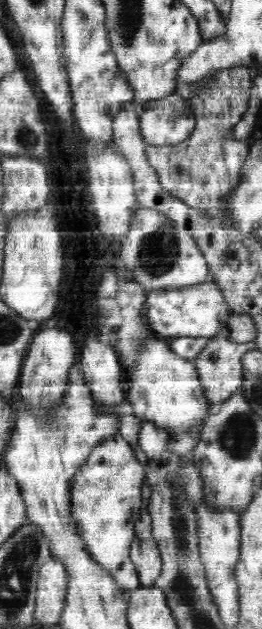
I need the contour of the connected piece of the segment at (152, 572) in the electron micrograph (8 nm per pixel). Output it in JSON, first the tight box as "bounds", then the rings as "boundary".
{"bounds":[131,536,163,588],"boundary":[[[135,536],[131,548],[131,560],[139,574],[141,587],[150,588],[150,586],[156,585],[156,580],[158,580],[163,568],[156,540],[151,536],[144,541]]]}

